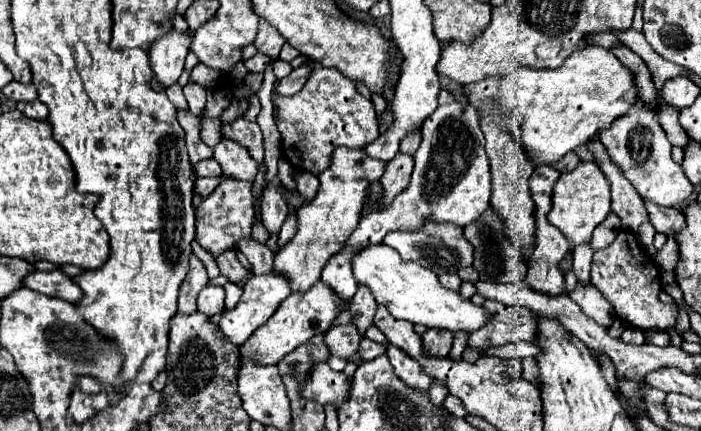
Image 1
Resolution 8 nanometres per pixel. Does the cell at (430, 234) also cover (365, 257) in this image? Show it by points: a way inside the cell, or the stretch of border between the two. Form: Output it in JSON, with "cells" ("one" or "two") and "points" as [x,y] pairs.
{"cells":"two","points":[[383,243],[396,250],[404,262],[417,262],[420,266],[432,270],[439,277]]}

